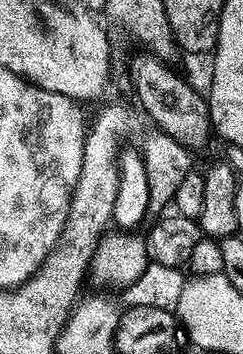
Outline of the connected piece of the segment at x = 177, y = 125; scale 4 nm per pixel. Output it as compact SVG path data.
M141 50L129 60L129 80L133 83L133 92L137 95L137 100L141 103L141 108L154 120L156 127L165 132L171 138L190 150L197 150L205 144L205 128L207 132L207 121L209 119L209 109L204 95L201 96L176 72L173 68L168 68L166 61L162 57L150 50Z

